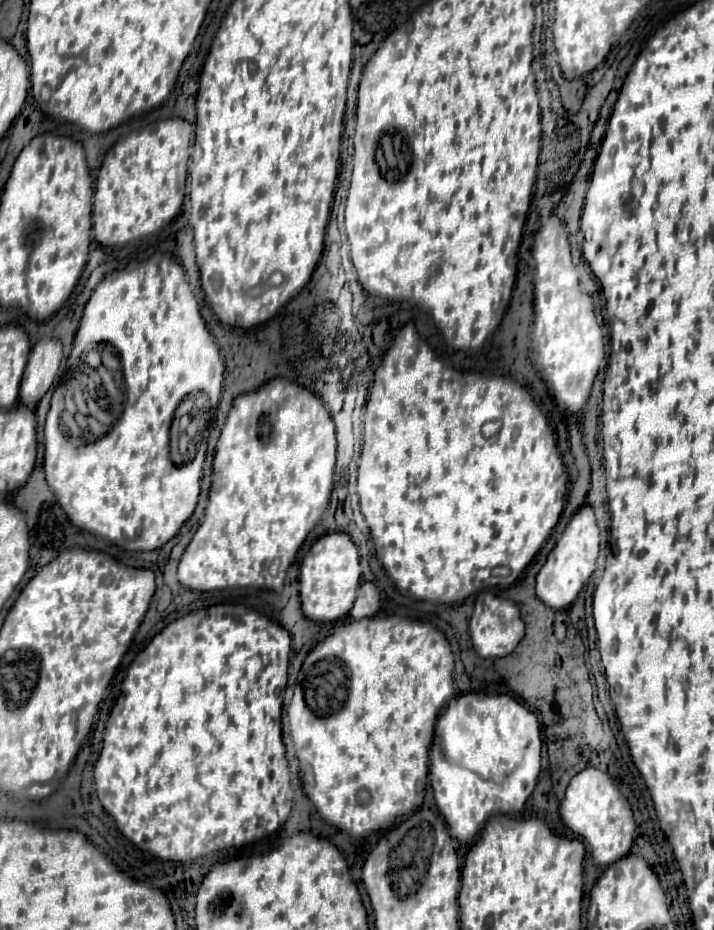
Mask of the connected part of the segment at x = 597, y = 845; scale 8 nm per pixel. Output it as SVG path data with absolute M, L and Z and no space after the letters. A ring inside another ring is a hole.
M587 766L579 774L575 774L567 786L565 798L561 800L559 814L567 828L571 828L575 834L587 840L595 864L609 866L611 862L629 854L633 844L633 832L635 832L633 812L627 798L621 796L621 790L613 784L607 772Z

